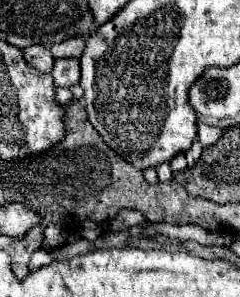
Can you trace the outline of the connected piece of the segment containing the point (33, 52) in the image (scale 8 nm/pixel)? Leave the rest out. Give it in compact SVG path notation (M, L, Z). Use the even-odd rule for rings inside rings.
M35 45L35 47L27 47L23 53L25 53L25 61L27 61L31 67L39 69L41 73L49 73L51 67L53 67L53 63L55 63L49 47L39 47L39 45Z

